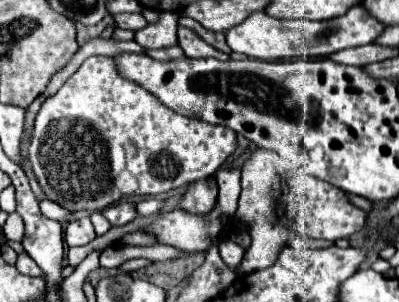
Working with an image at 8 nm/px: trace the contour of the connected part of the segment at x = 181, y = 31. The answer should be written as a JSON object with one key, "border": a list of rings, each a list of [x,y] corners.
{"border":[[[178,27],[178,43],[184,51],[186,57],[192,57],[192,59],[200,59],[200,57],[216,57],[220,61],[228,61],[228,55],[224,53],[218,53],[216,49],[212,49],[212,45],[204,43],[194,31],[186,29],[186,27]]]}

